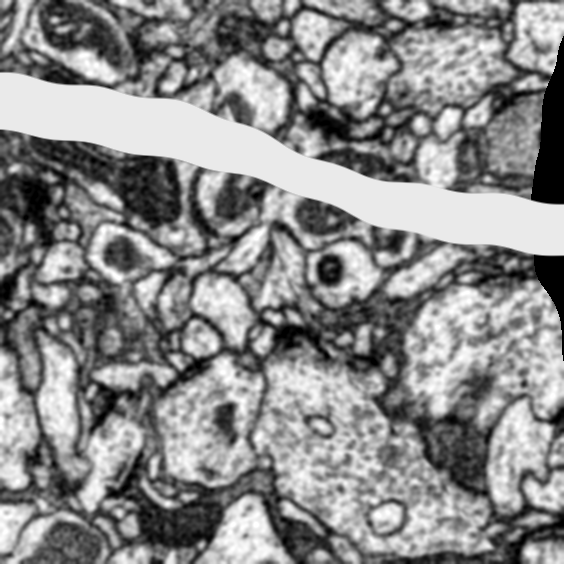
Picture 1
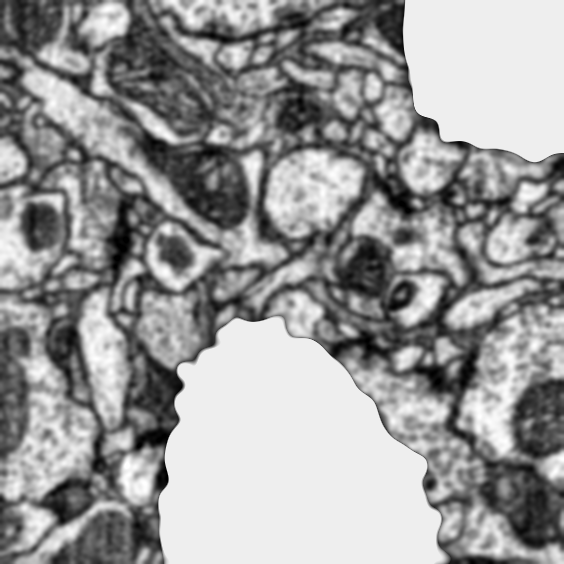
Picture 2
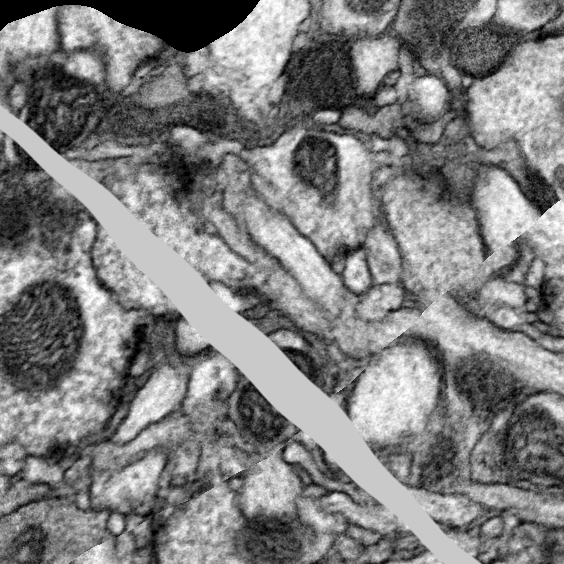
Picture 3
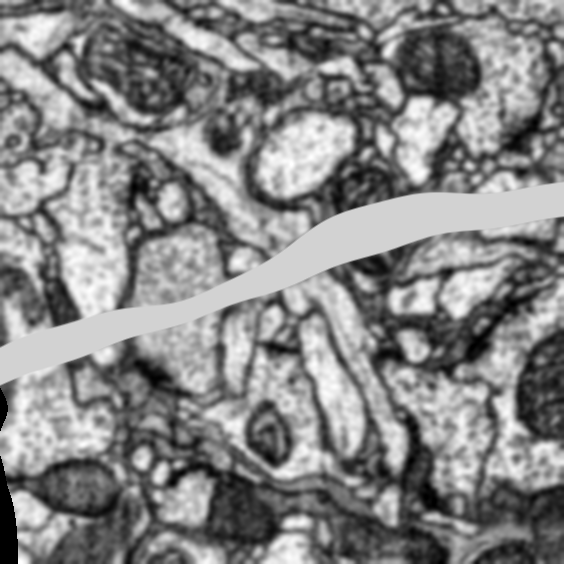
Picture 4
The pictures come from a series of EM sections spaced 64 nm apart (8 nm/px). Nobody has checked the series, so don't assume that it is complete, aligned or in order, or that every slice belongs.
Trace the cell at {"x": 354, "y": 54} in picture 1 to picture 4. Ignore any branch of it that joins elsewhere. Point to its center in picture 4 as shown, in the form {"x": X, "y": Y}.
{"x": 422, "y": 128}

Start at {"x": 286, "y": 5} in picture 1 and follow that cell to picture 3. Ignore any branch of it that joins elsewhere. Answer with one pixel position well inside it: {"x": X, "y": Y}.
{"x": 344, "y": 545}

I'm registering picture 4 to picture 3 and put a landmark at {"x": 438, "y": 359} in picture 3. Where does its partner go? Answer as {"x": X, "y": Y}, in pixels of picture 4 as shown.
{"x": 252, "y": 170}

